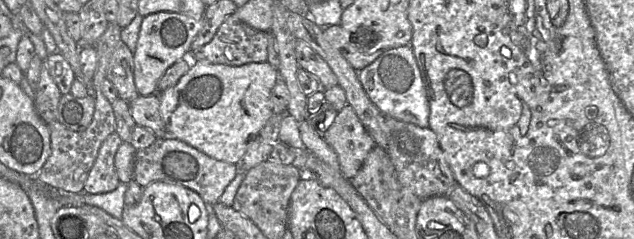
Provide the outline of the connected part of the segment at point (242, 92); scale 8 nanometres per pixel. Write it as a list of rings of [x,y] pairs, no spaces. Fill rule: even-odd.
[[[192,61],[190,69],[174,86],[158,94],[166,137],[181,140],[213,159],[239,165],[250,143],[273,114],[271,93],[278,81],[279,71],[268,61],[242,66]]]

